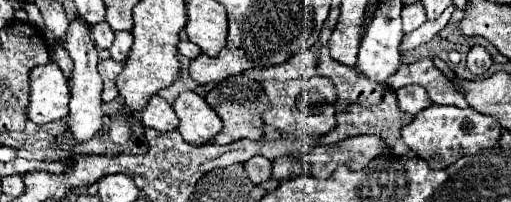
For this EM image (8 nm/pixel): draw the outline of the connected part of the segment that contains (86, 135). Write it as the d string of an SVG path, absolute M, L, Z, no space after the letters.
M76 17L70 21L70 27L66 31L66 43L64 49L68 51L68 55L74 61L74 73L72 73L72 85L70 85L70 113L68 113L68 125L70 131L74 133L74 139L78 143L92 139L100 127L102 127L102 77L98 73L98 53L96 53L96 45L90 37L90 29L92 25L86 25L86 21L82 17Z

